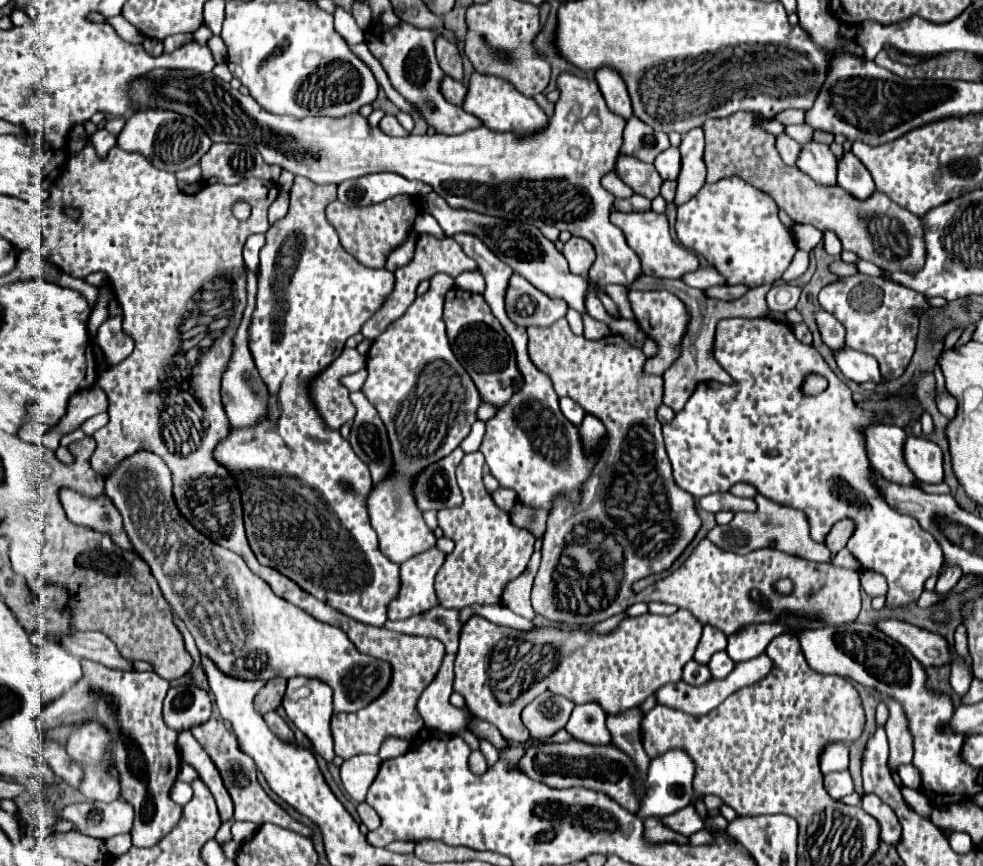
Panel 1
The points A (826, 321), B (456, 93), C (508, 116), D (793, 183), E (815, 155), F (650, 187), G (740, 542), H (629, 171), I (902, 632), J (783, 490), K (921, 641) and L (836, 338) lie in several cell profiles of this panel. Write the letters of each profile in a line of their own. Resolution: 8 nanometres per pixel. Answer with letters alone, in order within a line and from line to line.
A L
B
C
D
E
F H
G
I K
J

